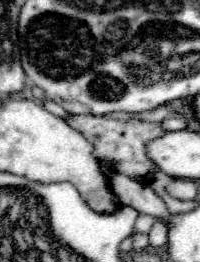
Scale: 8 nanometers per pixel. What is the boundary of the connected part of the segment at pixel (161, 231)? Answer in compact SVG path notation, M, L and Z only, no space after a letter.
M157 218L155 228L149 232L149 244L151 246L165 246L167 244L167 224Z

